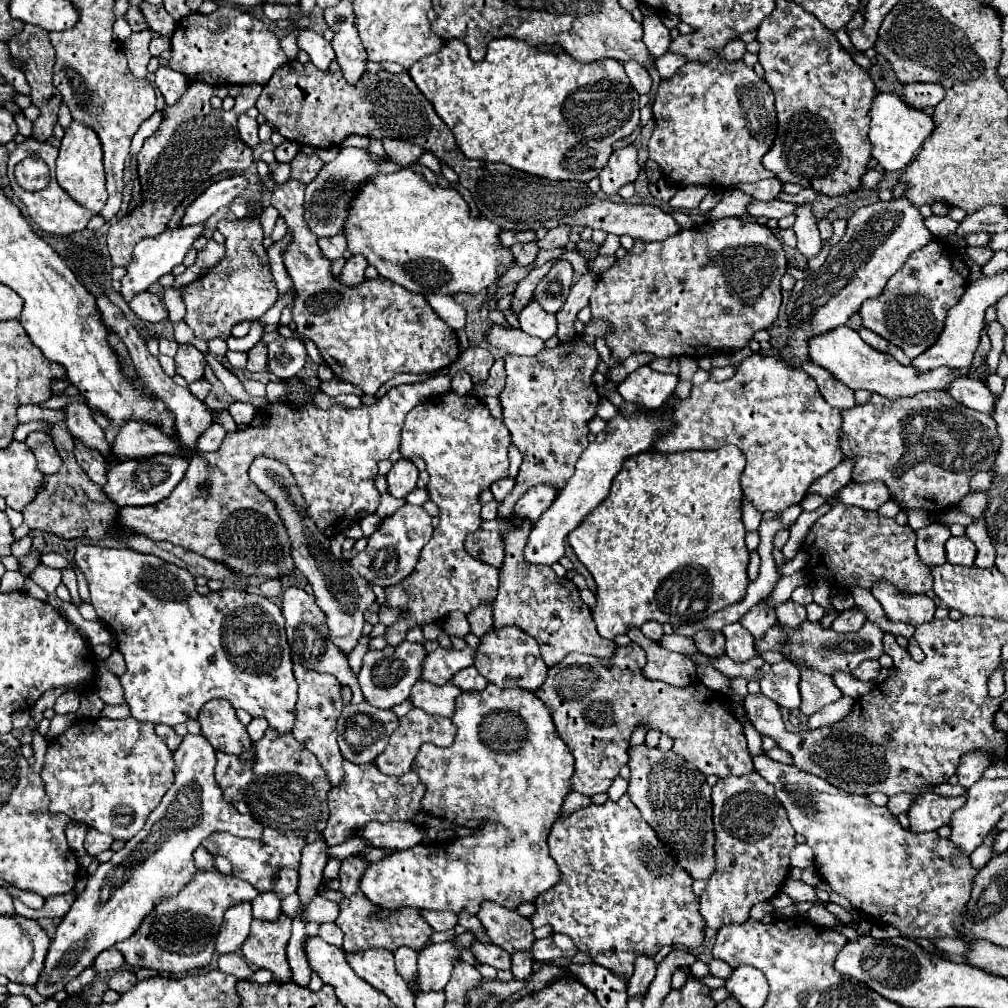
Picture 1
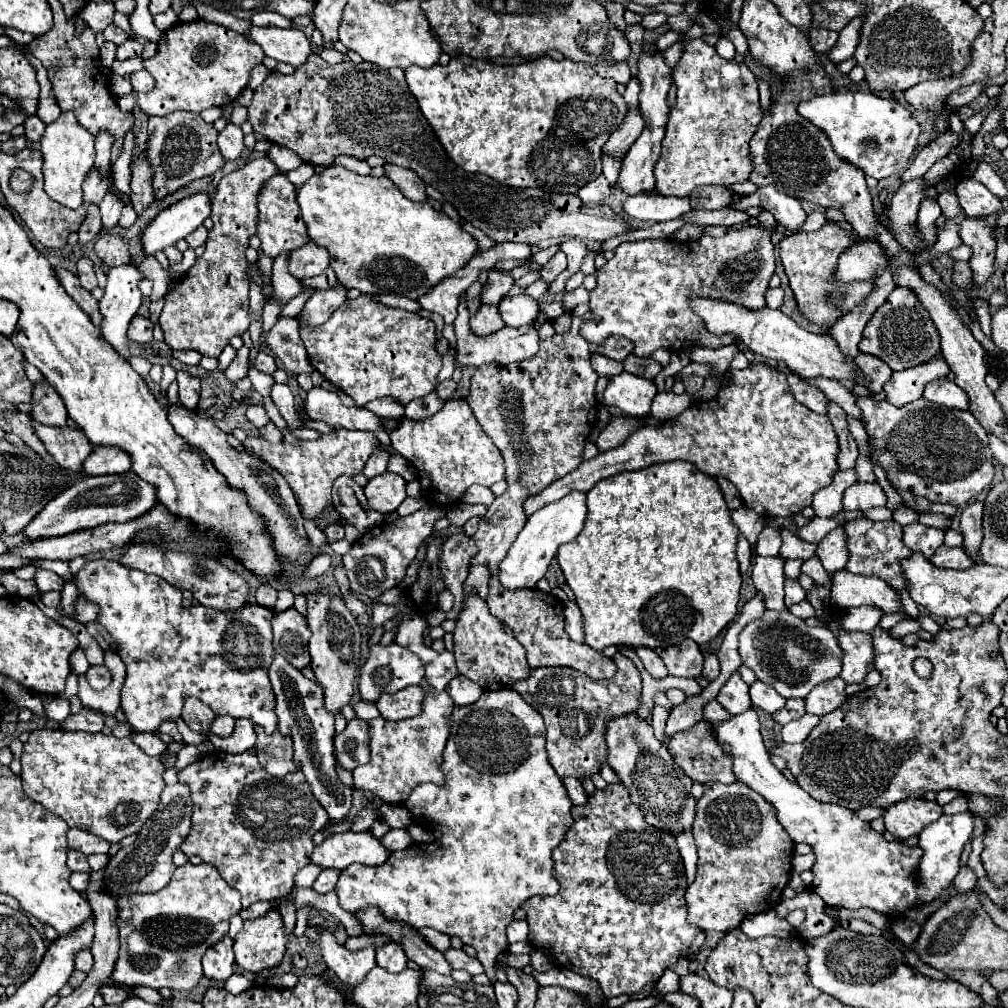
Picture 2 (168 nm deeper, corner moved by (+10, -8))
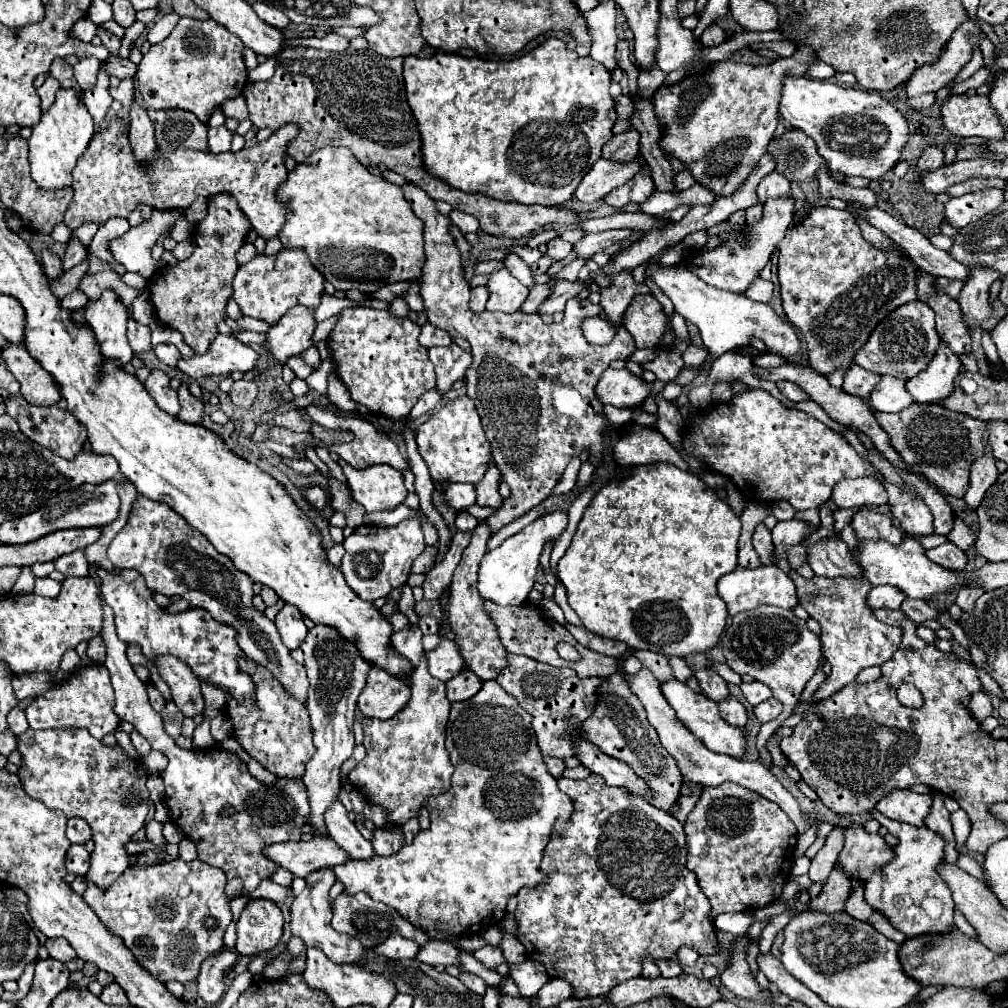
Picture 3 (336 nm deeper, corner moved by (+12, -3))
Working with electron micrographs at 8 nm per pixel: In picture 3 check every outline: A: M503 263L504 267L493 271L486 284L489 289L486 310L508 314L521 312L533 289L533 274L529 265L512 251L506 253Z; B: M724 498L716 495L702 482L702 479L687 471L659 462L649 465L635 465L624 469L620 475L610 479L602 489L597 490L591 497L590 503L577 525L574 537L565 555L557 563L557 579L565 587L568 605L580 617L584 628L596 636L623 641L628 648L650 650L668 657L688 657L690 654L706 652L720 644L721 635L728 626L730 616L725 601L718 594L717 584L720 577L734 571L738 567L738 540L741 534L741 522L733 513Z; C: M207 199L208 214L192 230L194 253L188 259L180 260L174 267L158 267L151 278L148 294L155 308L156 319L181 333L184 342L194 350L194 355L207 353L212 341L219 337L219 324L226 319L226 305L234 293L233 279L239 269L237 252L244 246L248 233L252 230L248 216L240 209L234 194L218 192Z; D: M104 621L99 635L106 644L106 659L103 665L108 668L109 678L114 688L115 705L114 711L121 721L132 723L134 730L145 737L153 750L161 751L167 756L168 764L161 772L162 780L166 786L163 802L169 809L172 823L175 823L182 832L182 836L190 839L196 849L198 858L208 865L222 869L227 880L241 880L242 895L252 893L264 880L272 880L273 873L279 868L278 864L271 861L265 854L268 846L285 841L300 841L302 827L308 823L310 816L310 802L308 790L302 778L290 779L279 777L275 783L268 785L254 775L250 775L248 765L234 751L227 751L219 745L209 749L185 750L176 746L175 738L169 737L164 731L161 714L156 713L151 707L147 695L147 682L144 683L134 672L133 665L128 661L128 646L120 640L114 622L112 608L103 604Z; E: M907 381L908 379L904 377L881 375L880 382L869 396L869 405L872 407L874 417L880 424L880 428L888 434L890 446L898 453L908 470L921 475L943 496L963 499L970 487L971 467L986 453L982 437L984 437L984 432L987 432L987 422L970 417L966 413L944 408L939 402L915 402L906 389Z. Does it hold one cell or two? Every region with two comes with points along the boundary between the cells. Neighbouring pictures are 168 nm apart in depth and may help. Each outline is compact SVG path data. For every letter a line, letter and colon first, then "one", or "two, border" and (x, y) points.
A: two, border (504, 266), (517, 278), (531, 289)
B: one
C: one
D: one
E: two, border (914, 402), (897, 412), (873, 411)

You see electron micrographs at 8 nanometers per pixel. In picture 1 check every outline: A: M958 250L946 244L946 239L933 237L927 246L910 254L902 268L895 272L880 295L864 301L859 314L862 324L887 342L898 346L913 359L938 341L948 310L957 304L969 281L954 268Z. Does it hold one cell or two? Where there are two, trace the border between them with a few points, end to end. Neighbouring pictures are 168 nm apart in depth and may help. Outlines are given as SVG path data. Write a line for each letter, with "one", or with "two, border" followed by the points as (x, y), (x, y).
A: one

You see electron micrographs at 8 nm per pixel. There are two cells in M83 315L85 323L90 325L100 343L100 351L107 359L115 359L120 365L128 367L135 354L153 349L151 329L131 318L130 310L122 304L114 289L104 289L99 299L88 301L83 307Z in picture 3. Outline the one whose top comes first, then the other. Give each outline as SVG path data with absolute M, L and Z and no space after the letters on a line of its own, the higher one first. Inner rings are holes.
M104 289L99 299L88 301L83 307L83 315L85 323L94 331L104 357L128 367L135 356L127 338L131 312L122 304L114 289Z
M130 318L127 323L127 338L132 351L137 354L153 349L151 345L151 329Z

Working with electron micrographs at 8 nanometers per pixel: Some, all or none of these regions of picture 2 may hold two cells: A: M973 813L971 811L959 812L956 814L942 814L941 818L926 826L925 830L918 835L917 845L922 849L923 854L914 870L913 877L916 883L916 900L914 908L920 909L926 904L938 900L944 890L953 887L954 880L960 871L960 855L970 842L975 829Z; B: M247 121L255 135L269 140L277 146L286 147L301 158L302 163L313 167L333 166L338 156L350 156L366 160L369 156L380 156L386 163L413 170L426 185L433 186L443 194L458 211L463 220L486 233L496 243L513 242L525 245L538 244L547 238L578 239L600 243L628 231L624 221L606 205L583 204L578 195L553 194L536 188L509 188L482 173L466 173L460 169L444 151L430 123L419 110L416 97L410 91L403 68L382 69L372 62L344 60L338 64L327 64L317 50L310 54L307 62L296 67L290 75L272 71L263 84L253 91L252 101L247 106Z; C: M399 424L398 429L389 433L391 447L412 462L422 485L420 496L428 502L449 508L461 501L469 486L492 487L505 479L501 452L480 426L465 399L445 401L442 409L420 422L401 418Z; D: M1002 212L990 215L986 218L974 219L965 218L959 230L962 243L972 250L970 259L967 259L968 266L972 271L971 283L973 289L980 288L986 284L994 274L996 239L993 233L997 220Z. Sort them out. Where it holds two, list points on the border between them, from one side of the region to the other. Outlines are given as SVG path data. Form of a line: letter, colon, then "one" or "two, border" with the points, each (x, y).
A: one
B: one
C: one
D: one

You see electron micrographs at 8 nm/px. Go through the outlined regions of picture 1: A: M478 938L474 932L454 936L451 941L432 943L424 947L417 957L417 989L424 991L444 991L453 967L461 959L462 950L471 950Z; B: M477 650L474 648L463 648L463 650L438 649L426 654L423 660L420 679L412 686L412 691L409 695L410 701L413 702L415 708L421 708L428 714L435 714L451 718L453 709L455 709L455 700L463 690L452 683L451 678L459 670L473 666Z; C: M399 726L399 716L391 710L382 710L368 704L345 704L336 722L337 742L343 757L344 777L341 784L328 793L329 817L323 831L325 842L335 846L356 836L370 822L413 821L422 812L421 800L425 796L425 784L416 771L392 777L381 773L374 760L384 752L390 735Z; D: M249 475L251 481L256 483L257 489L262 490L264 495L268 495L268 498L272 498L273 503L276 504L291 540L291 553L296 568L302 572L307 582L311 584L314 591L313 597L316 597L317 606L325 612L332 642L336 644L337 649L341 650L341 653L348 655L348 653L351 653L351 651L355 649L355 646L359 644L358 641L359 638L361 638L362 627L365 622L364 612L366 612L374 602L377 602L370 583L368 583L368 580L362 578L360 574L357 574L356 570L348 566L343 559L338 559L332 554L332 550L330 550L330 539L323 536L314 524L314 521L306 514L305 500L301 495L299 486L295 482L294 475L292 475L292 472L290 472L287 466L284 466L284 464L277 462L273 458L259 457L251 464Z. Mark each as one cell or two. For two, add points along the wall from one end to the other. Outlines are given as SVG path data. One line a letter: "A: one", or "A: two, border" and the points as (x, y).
A: one
B: two, border (420, 679), (437, 684), (450, 681)
C: two, border (343, 758), (355, 763), (373, 762)
D: one

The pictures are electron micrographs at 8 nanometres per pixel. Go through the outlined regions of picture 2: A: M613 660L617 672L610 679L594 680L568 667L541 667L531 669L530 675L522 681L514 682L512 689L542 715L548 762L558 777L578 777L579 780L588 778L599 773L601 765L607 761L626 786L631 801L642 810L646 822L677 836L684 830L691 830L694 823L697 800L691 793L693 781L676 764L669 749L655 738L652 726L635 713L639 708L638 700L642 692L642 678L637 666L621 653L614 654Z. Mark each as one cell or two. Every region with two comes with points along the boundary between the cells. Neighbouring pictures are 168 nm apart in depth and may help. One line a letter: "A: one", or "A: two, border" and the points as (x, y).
A: two, border (634, 713), (628, 712), (613, 717), (605, 725), (603, 738), (607, 760)

